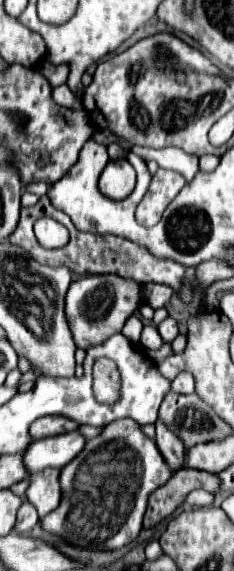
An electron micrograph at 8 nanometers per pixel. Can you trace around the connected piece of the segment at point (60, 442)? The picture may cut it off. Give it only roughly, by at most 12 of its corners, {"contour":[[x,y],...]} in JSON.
{"contour":[[78,431],[38,439],[24,451],[28,473],[68,465],[86,445]]}

